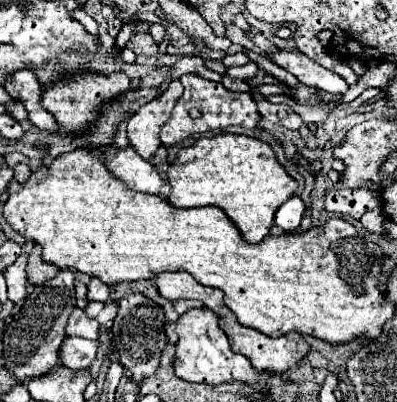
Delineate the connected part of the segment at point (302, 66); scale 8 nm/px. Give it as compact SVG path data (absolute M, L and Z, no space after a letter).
M273 50L271 58L273 58L275 64L279 64L287 72L295 74L299 78L299 82L305 84L305 86L325 90L325 92L331 92L331 94L345 94L347 88L349 88L349 84L345 84L345 80L339 74L319 66L317 62L309 60L301 52Z

